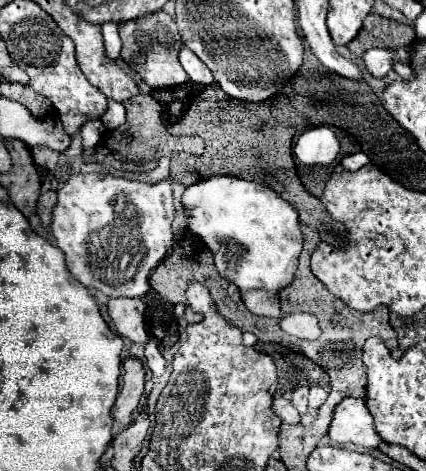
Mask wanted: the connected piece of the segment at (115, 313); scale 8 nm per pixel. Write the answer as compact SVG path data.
M109 298L109 318L115 330L135 344L147 342L145 304L139 298Z

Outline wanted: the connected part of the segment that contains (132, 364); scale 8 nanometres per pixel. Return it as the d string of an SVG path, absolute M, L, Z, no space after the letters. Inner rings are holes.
M127 358L123 374L123 386L119 390L119 396L113 406L113 418L119 422L119 428L127 428L133 420L133 412L139 406L139 400L143 396L143 382L145 382L145 368L137 358Z

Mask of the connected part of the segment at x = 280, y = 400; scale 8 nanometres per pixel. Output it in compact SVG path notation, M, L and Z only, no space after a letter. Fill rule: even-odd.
M275 396L273 412L281 418L283 424L299 424L299 412L283 396Z

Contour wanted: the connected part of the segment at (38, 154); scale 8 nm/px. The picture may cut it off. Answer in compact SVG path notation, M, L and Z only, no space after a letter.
M35 146L35 148L31 150L31 154L33 154L33 160L35 160L41 168L47 168L47 170L55 168L57 162L59 162L59 154L53 152L53 150L49 150L49 148L43 148L43 146Z

